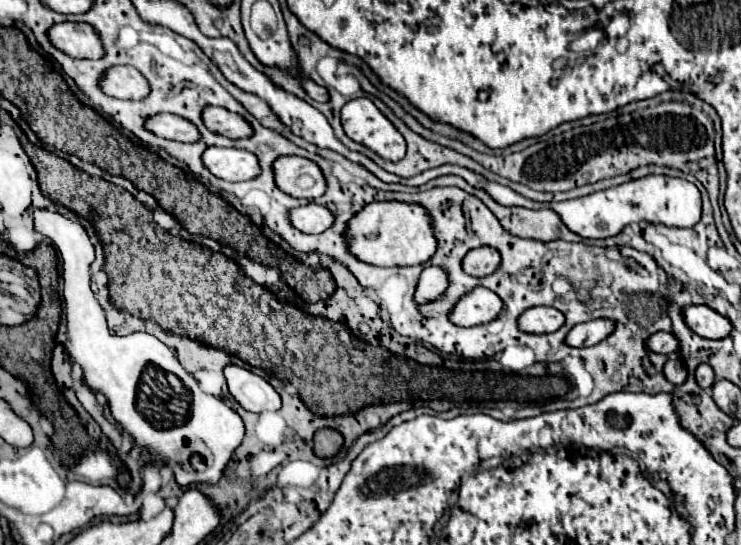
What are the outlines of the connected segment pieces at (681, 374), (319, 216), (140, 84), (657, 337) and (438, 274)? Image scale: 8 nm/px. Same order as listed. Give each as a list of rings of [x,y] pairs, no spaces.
[[[668,357],[668,361],[664,363],[664,377],[672,385],[682,385],[686,381],[686,367],[684,367],[684,363],[680,363],[680,359],[676,359],[676,357]]]
[[[308,203],[290,211],[290,223],[302,233],[322,233],[332,225],[332,213],[316,203]]]
[[[130,65],[108,67],[98,81],[98,87],[116,99],[142,99],[148,95],[148,81]]]
[[[660,331],[660,333],[650,335],[650,337],[646,339],[644,347],[646,347],[648,351],[652,351],[652,353],[664,353],[664,355],[668,355],[668,353],[676,353],[678,343],[676,343],[676,337],[674,337],[674,335],[668,335],[668,333],[662,333],[662,331]]]
[[[424,267],[418,285],[414,291],[416,303],[430,303],[432,299],[438,299],[444,293],[444,287],[448,287],[448,279],[440,267]]]

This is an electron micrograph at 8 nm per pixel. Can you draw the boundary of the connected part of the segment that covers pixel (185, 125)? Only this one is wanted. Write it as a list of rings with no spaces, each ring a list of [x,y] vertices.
[[[158,113],[152,115],[144,121],[144,129],[164,137],[164,139],[174,139],[174,141],[182,141],[182,143],[194,143],[200,133],[196,131],[196,127],[192,123],[188,123],[186,119],[180,119],[178,115],[172,113]]]

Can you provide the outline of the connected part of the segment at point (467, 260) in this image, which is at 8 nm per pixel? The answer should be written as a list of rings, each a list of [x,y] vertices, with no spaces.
[[[492,247],[472,249],[462,259],[462,269],[472,277],[490,275],[492,271],[496,271],[498,265],[500,265],[500,255],[496,255],[496,251],[492,251]]]

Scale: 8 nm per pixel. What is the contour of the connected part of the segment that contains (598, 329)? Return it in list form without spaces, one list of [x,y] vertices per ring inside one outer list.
[[[592,319],[586,323],[578,323],[568,331],[564,343],[570,347],[590,347],[600,343],[600,339],[608,337],[612,333],[612,327],[614,323],[608,319]]]

